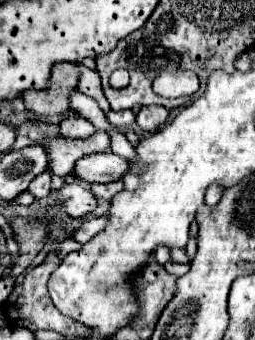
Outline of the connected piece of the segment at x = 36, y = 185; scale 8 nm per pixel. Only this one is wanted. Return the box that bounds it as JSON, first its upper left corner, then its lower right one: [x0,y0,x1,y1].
[29,171,51,199]

